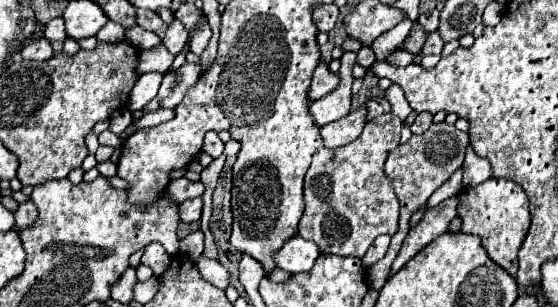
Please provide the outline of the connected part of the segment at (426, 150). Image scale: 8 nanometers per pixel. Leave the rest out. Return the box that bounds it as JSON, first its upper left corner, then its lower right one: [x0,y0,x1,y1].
[368,123,469,291]

